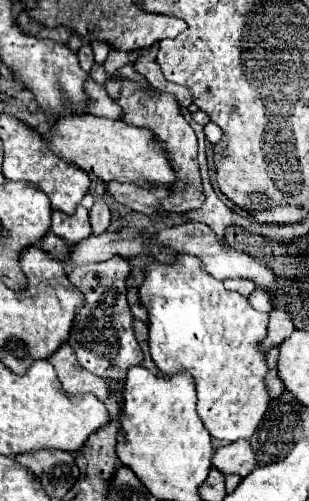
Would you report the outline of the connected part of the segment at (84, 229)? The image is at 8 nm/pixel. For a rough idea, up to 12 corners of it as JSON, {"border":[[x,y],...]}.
{"border":[[83,205],[73,215],[53,211],[51,231],[67,243],[91,235]]}

